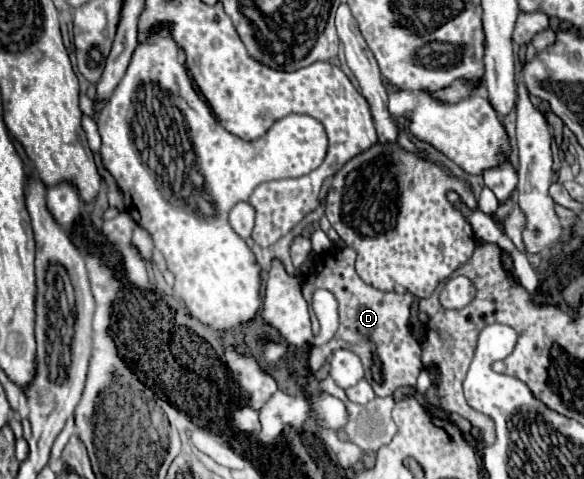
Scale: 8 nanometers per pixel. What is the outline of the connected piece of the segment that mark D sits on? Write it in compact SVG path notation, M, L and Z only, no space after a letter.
M342 248L338 252L324 254L318 260L316 270L302 284L306 296L312 296L316 288L330 290L338 300L338 312L340 312L338 332L324 346L316 346L310 350L308 366L312 372L318 372L318 368L328 360L334 348L348 348L362 360L362 366L366 370L366 380L374 388L376 396L392 396L394 390L400 386L416 386L416 378L424 370L422 348L408 328L410 306L414 296L380 292L368 286L354 270L354 256L356 252L352 248Z

